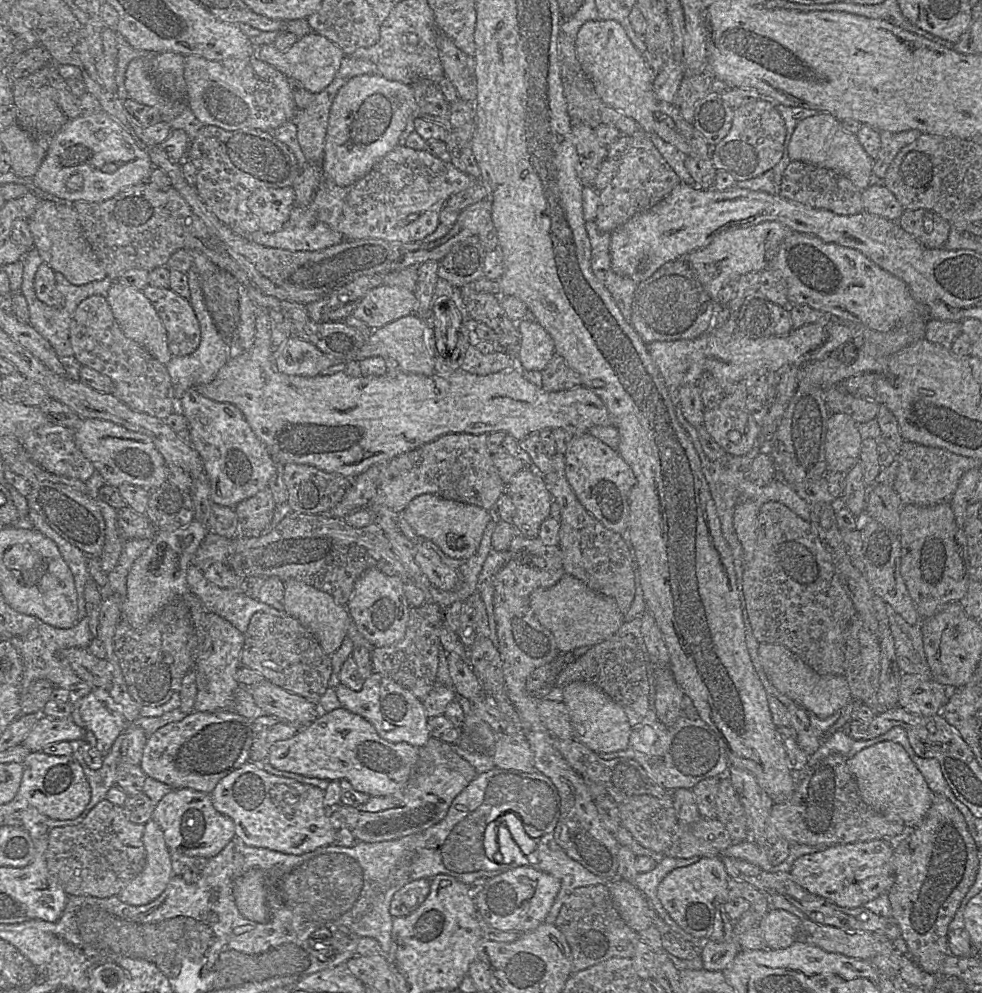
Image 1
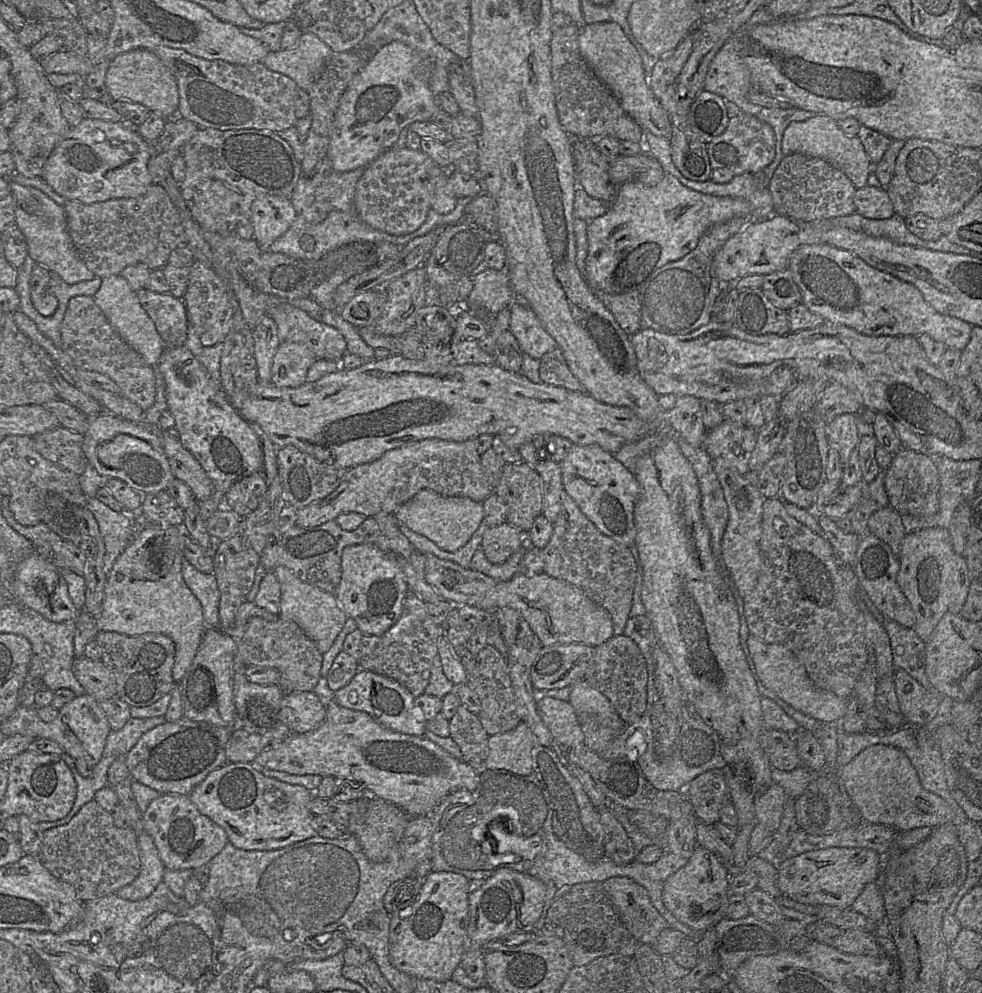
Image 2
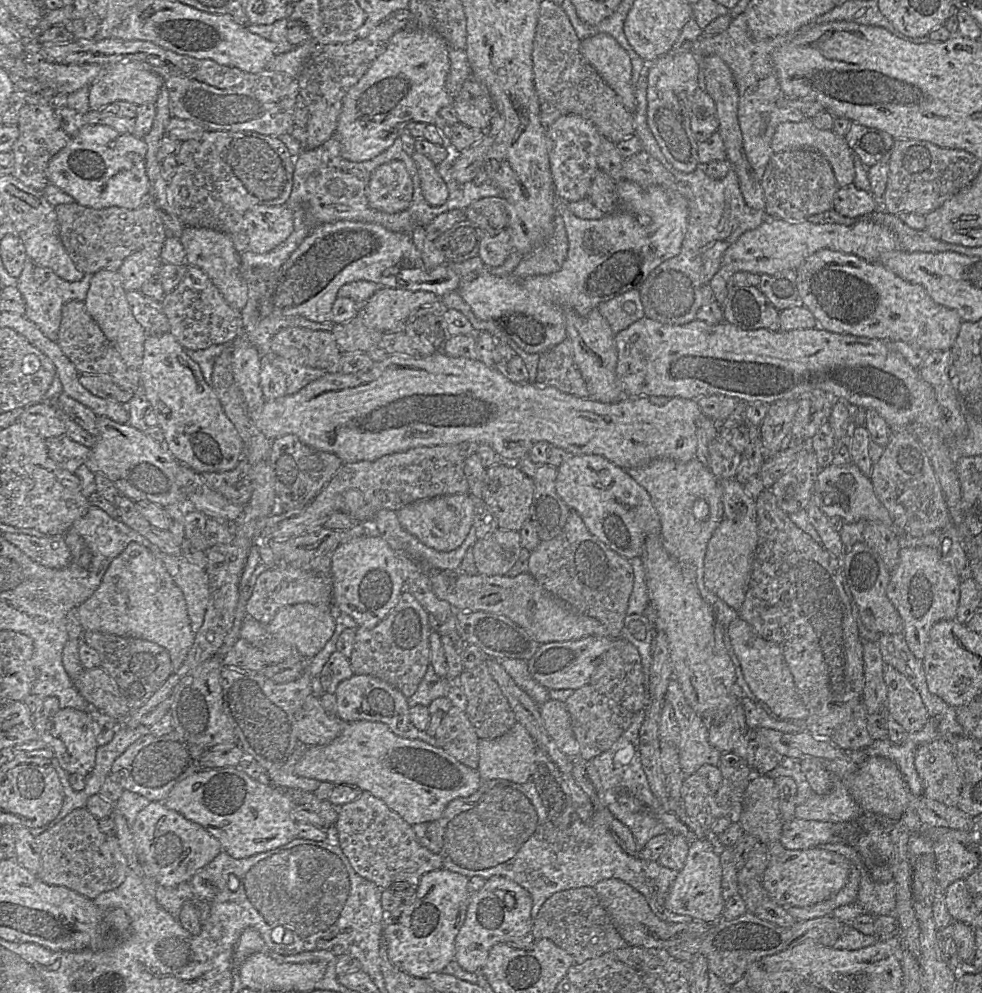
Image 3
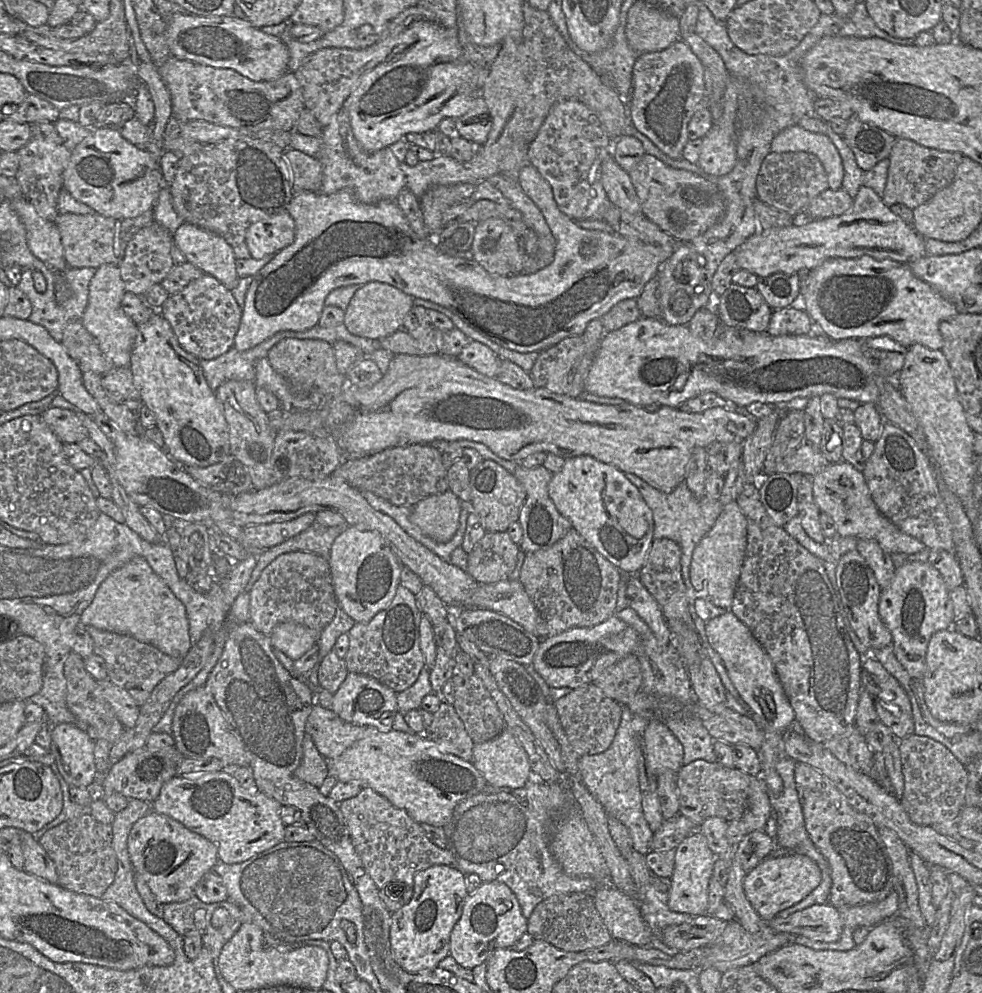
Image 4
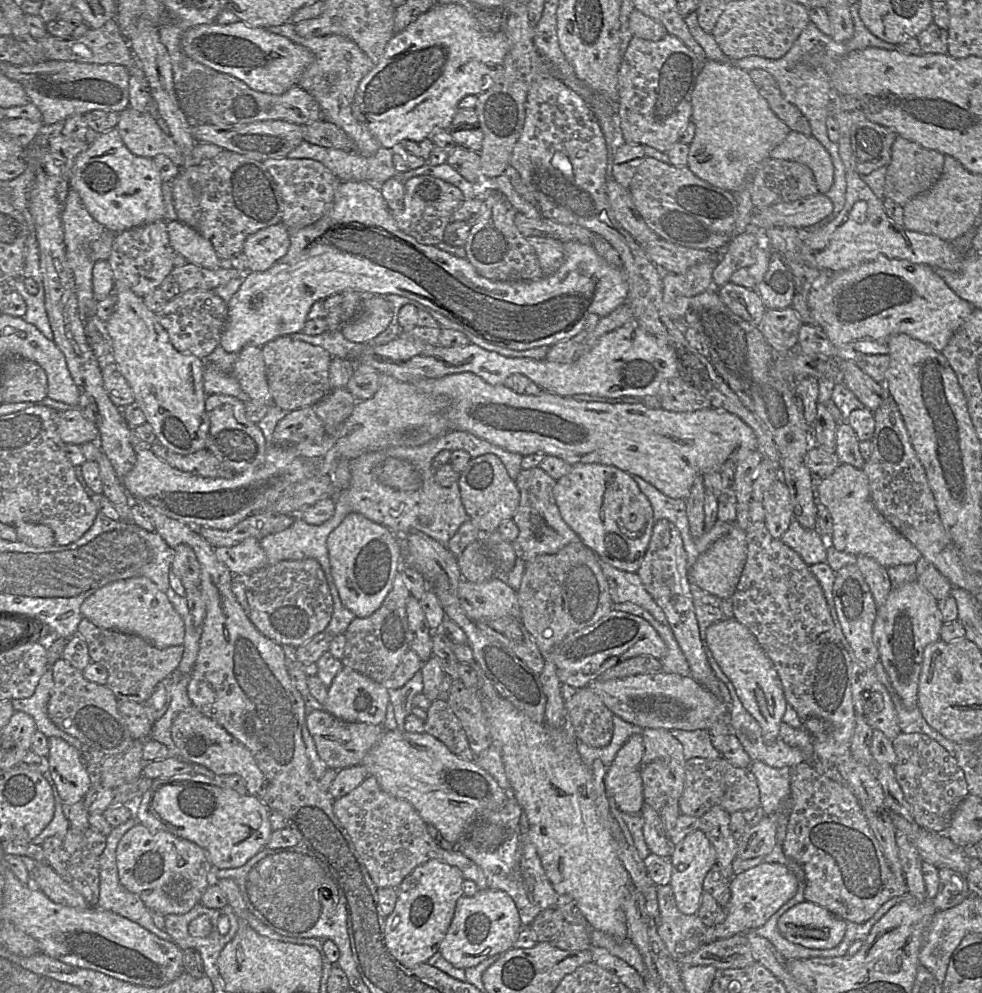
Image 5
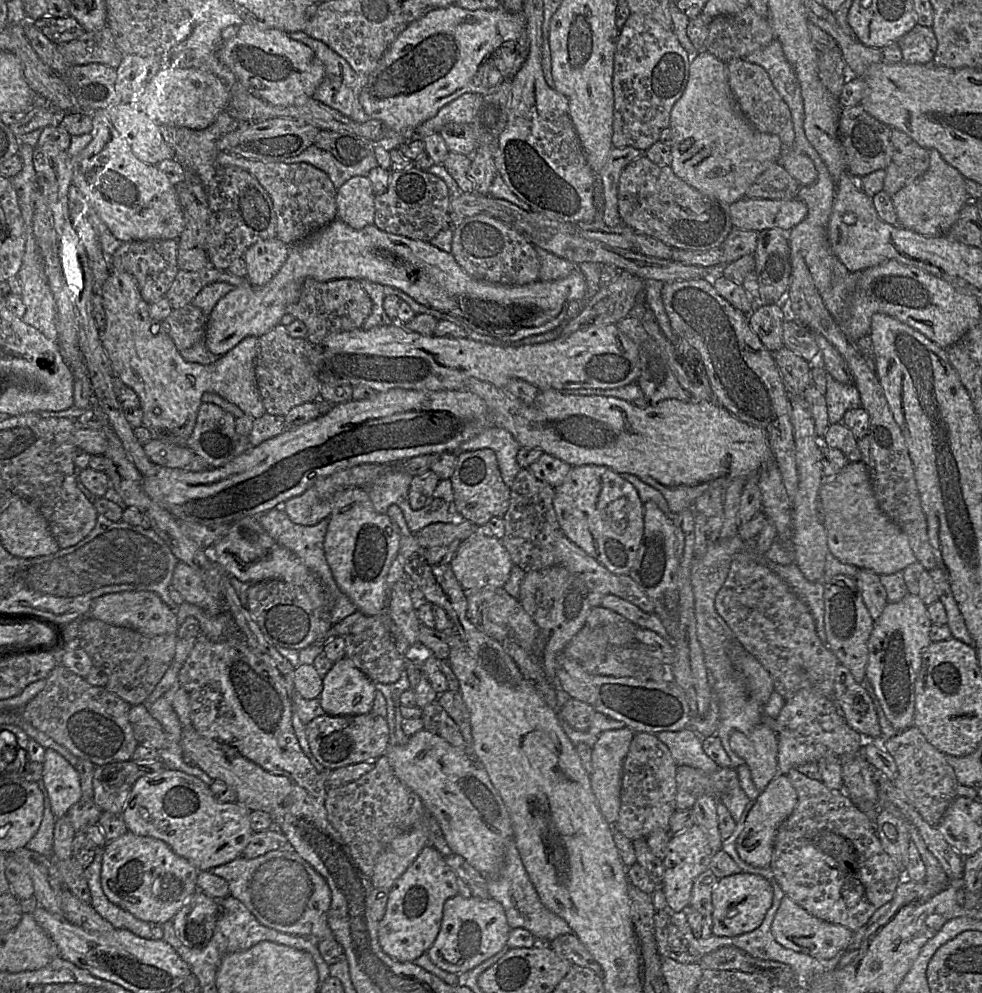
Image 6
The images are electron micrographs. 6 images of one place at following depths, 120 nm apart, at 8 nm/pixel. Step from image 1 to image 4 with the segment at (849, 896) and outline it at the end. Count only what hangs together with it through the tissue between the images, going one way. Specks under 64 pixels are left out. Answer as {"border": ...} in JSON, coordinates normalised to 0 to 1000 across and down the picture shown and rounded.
{"border":[[[790,852],[784,862],[761,878],[757,892],[761,905],[774,924],[781,930],[797,916],[815,909],[836,887],[837,876],[828,865]]]}

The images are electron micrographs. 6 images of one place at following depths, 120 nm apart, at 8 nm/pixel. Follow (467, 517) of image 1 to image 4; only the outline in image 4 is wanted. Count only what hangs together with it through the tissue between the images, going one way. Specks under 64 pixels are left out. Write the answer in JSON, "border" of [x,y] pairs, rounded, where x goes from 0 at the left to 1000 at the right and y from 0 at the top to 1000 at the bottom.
{"border":[[[459,494],[439,498],[420,511],[419,525],[444,546],[458,545],[467,531],[469,504]]]}

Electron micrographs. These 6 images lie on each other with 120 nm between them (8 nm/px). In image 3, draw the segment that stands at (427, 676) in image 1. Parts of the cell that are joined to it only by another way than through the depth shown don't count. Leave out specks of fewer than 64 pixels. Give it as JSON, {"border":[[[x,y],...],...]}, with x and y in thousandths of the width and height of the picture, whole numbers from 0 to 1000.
{"border":[[[412,592],[406,605],[381,632],[373,633],[365,630],[362,633],[358,659],[354,663],[360,679],[378,680],[404,693],[413,703],[419,702],[425,695],[438,669],[437,641],[440,631],[436,625],[436,616],[427,605]]]}

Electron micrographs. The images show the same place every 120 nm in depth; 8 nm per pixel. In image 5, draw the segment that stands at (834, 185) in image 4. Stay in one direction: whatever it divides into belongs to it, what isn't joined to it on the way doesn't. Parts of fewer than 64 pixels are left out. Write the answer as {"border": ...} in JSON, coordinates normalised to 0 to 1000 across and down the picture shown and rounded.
{"border":[[[804,132],[783,156],[786,160],[822,167],[828,174],[834,194],[841,194],[848,184],[849,168],[846,158],[838,146],[826,136]]]}

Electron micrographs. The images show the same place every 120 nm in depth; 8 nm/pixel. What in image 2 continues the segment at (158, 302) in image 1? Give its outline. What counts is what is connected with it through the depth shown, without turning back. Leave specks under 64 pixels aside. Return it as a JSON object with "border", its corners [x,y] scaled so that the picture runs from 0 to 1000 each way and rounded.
{"border":[[[149,290],[137,294],[144,308],[156,323],[168,351],[187,348],[191,322],[185,302],[174,295],[159,295]]]}

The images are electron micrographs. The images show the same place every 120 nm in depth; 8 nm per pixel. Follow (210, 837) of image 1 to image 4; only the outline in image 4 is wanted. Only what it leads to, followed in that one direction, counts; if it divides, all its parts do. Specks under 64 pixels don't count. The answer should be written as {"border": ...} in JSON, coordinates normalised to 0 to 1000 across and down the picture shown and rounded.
{"border":[[[153,817],[135,831],[129,845],[132,866],[161,908],[186,908],[198,901],[205,883],[222,867],[219,849],[190,835],[172,822]]]}

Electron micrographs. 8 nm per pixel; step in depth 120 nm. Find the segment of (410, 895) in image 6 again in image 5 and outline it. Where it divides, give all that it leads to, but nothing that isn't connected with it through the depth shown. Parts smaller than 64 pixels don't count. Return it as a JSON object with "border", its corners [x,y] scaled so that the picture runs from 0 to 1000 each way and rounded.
{"border":[[[440,865],[424,873],[404,893],[402,914],[392,926],[392,950],[409,972],[421,975],[447,958],[464,909],[473,901],[471,886],[465,873]]]}

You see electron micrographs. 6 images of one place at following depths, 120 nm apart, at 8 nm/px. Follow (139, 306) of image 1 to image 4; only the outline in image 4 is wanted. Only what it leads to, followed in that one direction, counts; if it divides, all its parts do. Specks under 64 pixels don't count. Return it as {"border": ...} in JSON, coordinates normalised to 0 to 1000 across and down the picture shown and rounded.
{"border":[[[107,266],[100,269],[91,286],[90,305],[82,321],[86,330],[95,338],[102,352],[117,370],[131,370],[140,337],[140,327],[123,309],[127,294],[120,268]]]}

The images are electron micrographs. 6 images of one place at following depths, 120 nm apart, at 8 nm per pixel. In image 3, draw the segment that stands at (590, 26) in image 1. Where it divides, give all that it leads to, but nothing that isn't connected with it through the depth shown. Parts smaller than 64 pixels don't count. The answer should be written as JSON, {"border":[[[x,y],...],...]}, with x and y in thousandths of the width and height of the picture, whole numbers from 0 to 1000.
{"border":[[[608,33],[592,41],[593,53],[615,83],[631,98],[636,109],[648,110],[644,86],[644,65],[638,52],[617,33]]]}

